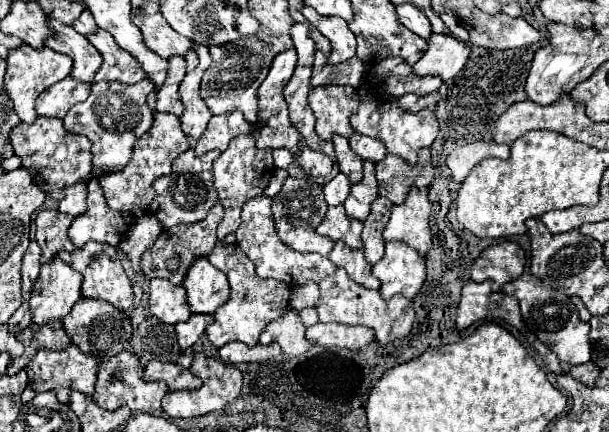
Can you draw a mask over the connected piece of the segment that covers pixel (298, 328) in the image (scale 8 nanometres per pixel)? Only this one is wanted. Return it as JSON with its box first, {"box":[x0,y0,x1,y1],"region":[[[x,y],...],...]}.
{"box":[261,310,313,356],"region":[[[289,310],[281,318],[269,322],[265,330],[261,332],[261,344],[271,344],[277,342],[287,356],[301,356],[305,354],[313,342],[305,338],[305,326],[299,318],[299,312]]]}

